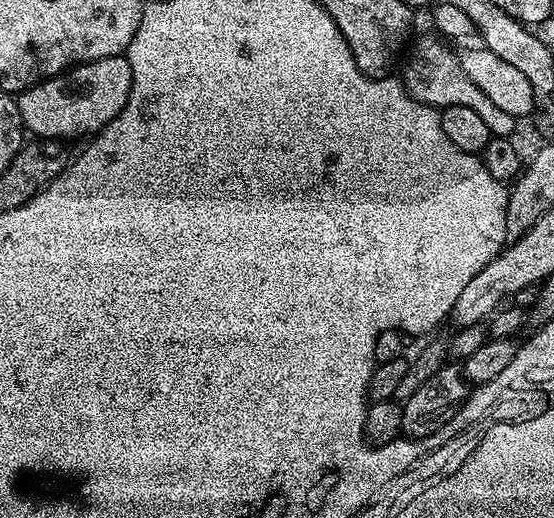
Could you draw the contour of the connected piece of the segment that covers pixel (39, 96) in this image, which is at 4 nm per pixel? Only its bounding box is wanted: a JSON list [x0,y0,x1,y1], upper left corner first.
[17,55,133,140]

